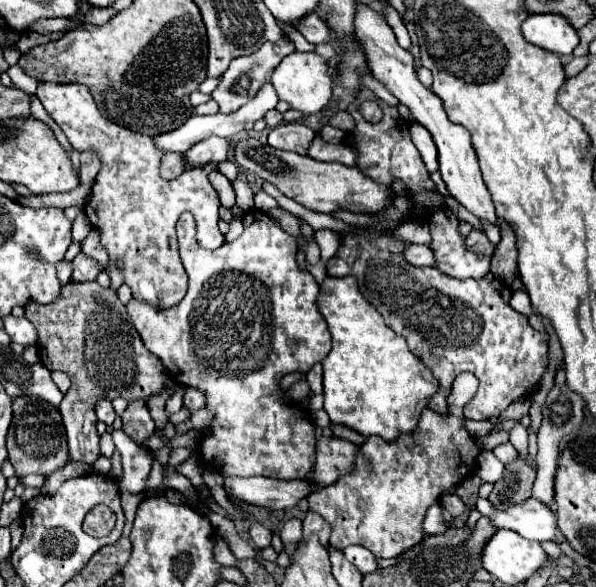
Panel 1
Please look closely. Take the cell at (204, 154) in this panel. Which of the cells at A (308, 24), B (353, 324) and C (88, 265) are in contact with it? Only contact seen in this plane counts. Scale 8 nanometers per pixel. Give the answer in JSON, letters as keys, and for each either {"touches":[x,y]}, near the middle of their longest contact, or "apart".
{"A":"apart","B":"apart","C":"apart"}

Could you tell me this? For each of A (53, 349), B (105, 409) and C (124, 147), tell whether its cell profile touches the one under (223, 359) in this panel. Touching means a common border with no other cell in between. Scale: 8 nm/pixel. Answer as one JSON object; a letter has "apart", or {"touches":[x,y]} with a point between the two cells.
{"A":{"touches":[144,344]},"B":"apart","C":{"touches":[181,261]}}

